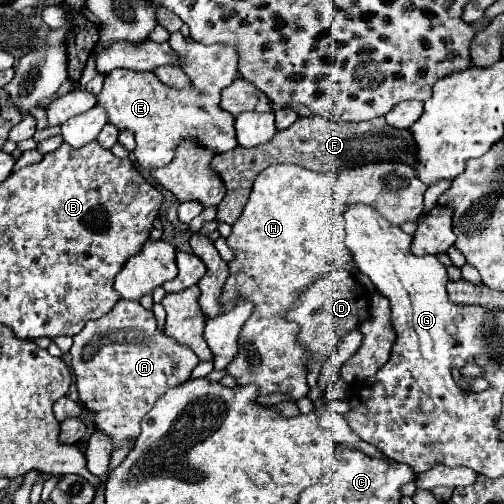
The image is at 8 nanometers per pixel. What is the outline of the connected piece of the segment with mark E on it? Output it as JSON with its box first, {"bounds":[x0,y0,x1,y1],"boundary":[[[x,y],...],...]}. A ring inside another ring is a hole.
{"bounds":[99,31,237,168],"boundary":[[[180,31],[171,34],[169,40],[177,40],[177,54],[183,58],[183,72],[191,78],[193,88],[169,88],[155,78],[153,72],[113,70],[105,74],[103,90],[99,94],[99,106],[105,108],[107,118],[119,130],[127,128],[135,134],[137,148],[133,150],[135,162],[143,168],[159,168],[169,164],[175,146],[191,136],[201,146],[213,152],[227,152],[237,146],[237,136],[229,112],[219,108],[219,94],[237,78],[237,56],[231,46],[223,44],[199,44],[187,42]]]}

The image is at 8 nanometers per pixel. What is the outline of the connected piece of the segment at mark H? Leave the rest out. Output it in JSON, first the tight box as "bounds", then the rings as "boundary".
{"bounds":[221,164,427,402],"boundary":[[[279,164],[279,166],[271,166],[267,170],[263,170],[257,178],[255,178],[255,184],[253,184],[253,190],[251,190],[251,198],[247,202],[247,206],[243,208],[243,214],[239,216],[239,220],[233,224],[233,232],[231,236],[227,238],[227,246],[233,252],[233,258],[229,260],[229,270],[231,270],[231,276],[227,278],[225,282],[225,288],[223,288],[223,294],[221,294],[221,312],[229,312],[229,308],[235,308],[235,302],[237,300],[249,300],[253,302],[253,312],[251,316],[247,318],[247,322],[243,324],[241,332],[239,332],[239,352],[235,354],[235,358],[231,360],[231,364],[225,368],[229,376],[233,376],[237,380],[239,386],[245,386],[245,384],[255,384],[259,388],[259,394],[287,394],[293,402],[305,398],[309,394],[309,386],[307,386],[307,368],[305,368],[305,362],[309,358],[307,354],[307,348],[303,348],[303,344],[299,344],[299,326],[295,322],[289,322],[287,320],[287,312],[295,308],[295,304],[299,302],[301,294],[319,278],[327,276],[329,272],[333,270],[347,270],[349,274],[353,274],[353,268],[355,268],[355,258],[351,254],[351,250],[345,246],[345,222],[343,222],[343,214],[347,212],[347,208],[353,204],[353,202],[363,202],[367,206],[371,206],[373,210],[377,210],[389,224],[405,224],[405,222],[417,222],[419,214],[423,212],[423,194],[425,194],[427,186],[417,178],[415,174],[415,168],[413,166],[401,166],[401,164],[367,164],[367,166],[361,166],[361,168],[347,168],[347,170],[337,170],[337,172],[313,172],[313,170],[307,170],[303,166],[295,166],[295,164]]]}

